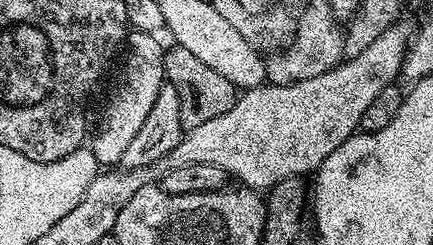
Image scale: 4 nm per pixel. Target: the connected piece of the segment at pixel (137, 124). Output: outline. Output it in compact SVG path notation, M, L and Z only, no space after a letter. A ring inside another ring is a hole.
M133 30L132 33L128 35L127 50L129 46L129 55L125 58L125 83L122 84L121 91L110 100L109 107L106 108L105 115L101 118L101 127L98 128L97 135L94 136L93 143L91 143L93 161L94 163L100 164L102 167L113 168L120 163L123 152L127 152L127 147L131 144L131 140L135 140L136 134L139 133L139 128L143 128L143 120L147 120L147 112L151 112L151 104L155 104L155 96L159 96L159 88L165 82L165 50L163 49L163 46L160 46L160 44L157 43L157 40L159 40L157 34L148 34L142 30Z

